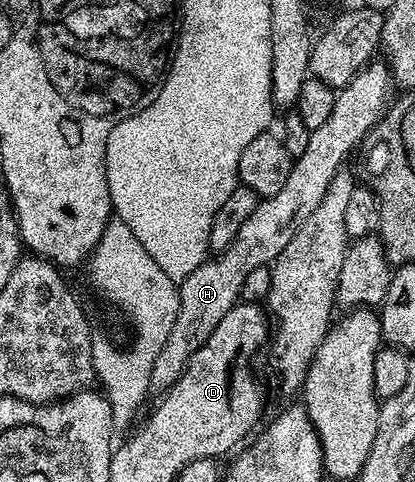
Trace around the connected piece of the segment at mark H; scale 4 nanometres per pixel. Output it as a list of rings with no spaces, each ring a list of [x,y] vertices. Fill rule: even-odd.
[[[370,61],[348,84],[337,90],[335,108],[331,108],[331,116],[321,125],[309,132],[307,152],[294,158],[291,176],[287,176],[287,184],[275,192],[275,196],[261,198],[255,212],[247,216],[235,240],[226,250],[210,257],[191,276],[187,276],[179,284],[179,312],[175,324],[167,336],[163,348],[155,358],[151,368],[150,389],[157,394],[165,393],[178,382],[191,356],[210,338],[219,321],[236,306],[241,298],[243,280],[255,268],[269,266],[291,244],[291,236],[319,208],[323,196],[327,196],[327,188],[331,188],[331,180],[346,165],[345,157],[360,144],[366,141],[365,133],[372,131],[381,121],[391,99],[394,97],[395,83],[392,73],[384,61]]]

